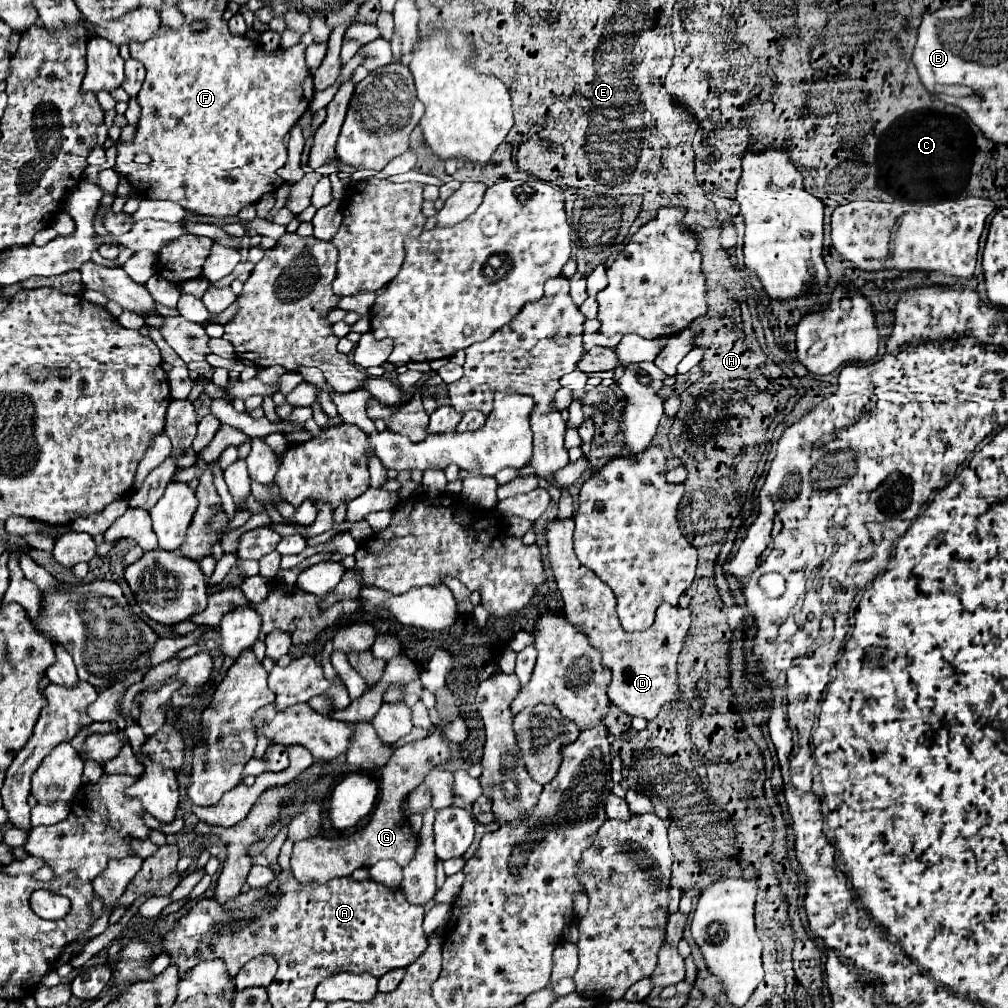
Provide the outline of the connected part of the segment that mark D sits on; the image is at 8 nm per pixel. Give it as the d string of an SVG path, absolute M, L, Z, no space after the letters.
M554 518L548 522L546 528L548 560L564 598L564 616L588 634L590 644L602 652L604 664L612 670L612 684L608 688L612 704L630 716L654 720L664 704L682 700L682 690L678 688L676 662L690 630L690 610L662 604L656 612L654 624L648 630L624 632L614 610L612 590L598 576L592 576L592 572L588 572L588 568L584 568L580 560L576 560L572 534L574 534L572 518L568 520Z

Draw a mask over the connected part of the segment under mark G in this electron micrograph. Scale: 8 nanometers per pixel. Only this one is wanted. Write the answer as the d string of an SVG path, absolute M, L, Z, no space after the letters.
M432 732L428 738L406 744L402 748L396 748L388 764L382 768L380 778L380 802L372 814L372 820L356 830L350 836L342 838L310 838L294 844L292 852L292 874L300 884L326 884L332 878L350 876L356 868L362 866L374 866L378 860L390 858L396 860L400 866L408 866L410 860L416 854L418 848L418 834L412 830L408 818L402 814L400 806L402 800L408 798L408 794L420 786L428 772L432 772L436 766L446 764L452 758L450 744L442 738L440 732Z

